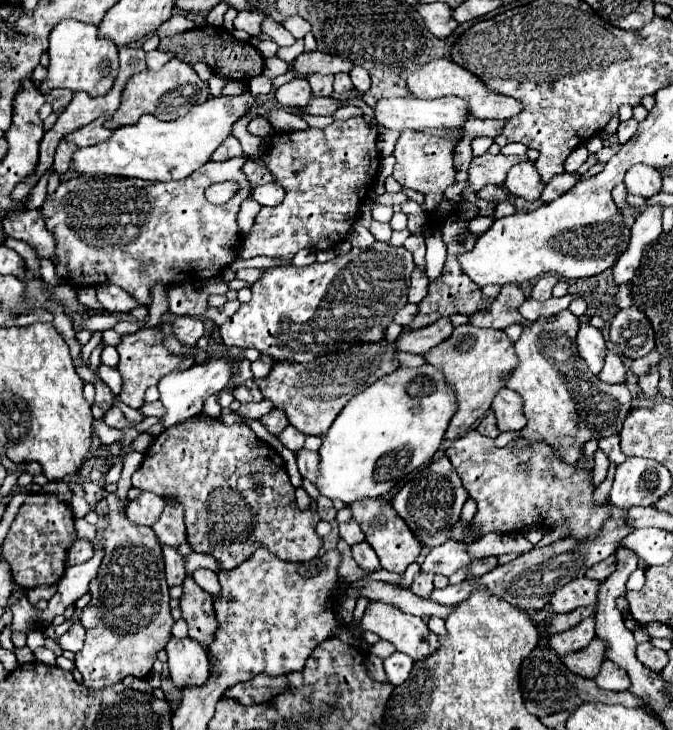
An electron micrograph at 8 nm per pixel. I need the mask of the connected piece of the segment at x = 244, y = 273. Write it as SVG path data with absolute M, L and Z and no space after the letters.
M243 268L243 270L237 270L237 278L245 280L249 284L255 284L261 278L261 272L265 272L265 270L261 270L261 268Z

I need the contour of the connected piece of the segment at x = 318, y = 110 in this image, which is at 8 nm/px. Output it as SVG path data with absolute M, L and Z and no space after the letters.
M313 98L309 102L309 106L303 110L305 114L313 114L313 116L333 116L337 108L341 108L343 102L335 100L335 98Z

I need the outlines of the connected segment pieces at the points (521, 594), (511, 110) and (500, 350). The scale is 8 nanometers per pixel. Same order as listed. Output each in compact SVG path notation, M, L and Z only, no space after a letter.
M609 504L609 520L605 520L605 528L601 532L597 532L597 536L593 540L573 540L573 536L567 536L567 538L557 540L557 542L553 542L549 546L535 548L535 550L515 558L513 562L509 562L505 566L497 566L489 574L481 576L477 580L477 584L461 582L461 584L455 584L455 586L433 590L429 598L439 602L439 604L453 606L453 604L459 604L461 600L467 600L471 596L473 588L485 588L493 596L503 596L503 600L509 600L509 604L513 604L513 606L541 610L541 608L545 608L549 604L551 594L557 592L557 588L565 586L569 580L585 576L585 572L593 564L597 564L597 562L605 560L605 556L613 554L619 548L621 540L629 532L633 532L633 528L629 528L627 524L621 524L621 520L625 520L625 512L627 512L625 508L621 510L621 508L613 506L613 504Z
M449 58L431 60L429 64L419 68L417 72L413 72L407 80L407 88L417 98L441 98L447 94L455 94L469 102L469 112L473 118L491 118L491 120L503 118L503 120L507 120L521 112L521 102L517 102L505 94L489 92L489 88L485 88L485 84L481 84L481 80L477 76L473 76L473 74L469 74L469 70L453 64Z
M471 324L455 328L445 342L425 354L425 360L445 372L447 384L455 390L459 400L459 410L451 418L445 432L447 440L463 436L479 418L485 416L485 412L491 408L493 396L497 396L497 392L505 386L503 378L509 376L513 368L517 368L517 354L513 352L513 342L503 330L477 328Z

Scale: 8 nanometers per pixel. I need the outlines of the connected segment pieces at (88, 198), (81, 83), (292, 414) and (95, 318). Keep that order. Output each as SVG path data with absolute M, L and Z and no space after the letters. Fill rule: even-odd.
M247 156L233 158L229 162L207 162L203 168L179 182L145 182L123 176L81 176L77 172L67 172L63 176L65 180L61 180L57 190L49 194L41 206L45 226L49 226L49 232L53 232L57 238L57 256L53 256L55 274L77 288L105 282L117 284L143 306L151 304L151 290L157 282L163 282L165 286L177 286L183 282L199 284L215 278L239 256L243 244L237 228L237 212L239 204L251 194L251 184L243 172L245 162ZM225 180L239 182L241 188L235 198L223 206L207 202L205 188Z
M63 20L49 36L49 66L47 78L39 84L43 94L55 88L67 88L71 92L87 92L89 96L105 96L117 78L117 46L109 40L99 40L97 26L83 24L77 20Z
M381 340L381 344L355 344L345 354L333 352L313 362L277 362L267 378L255 378L255 382L263 396L287 414L291 426L303 434L323 436L355 394L399 368L397 352L395 342L387 344L387 340Z
M95 312L91 318L85 318L83 322L73 322L73 326L75 326L75 330L87 328L91 332L103 332L103 330L111 330L117 322L119 322L119 318L113 314L97 314Z

